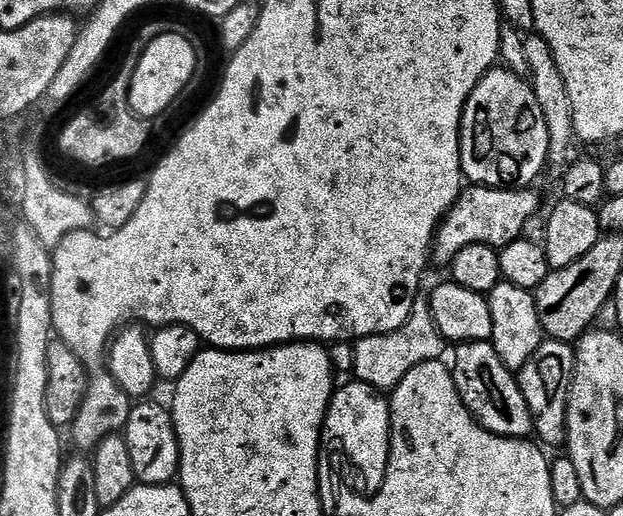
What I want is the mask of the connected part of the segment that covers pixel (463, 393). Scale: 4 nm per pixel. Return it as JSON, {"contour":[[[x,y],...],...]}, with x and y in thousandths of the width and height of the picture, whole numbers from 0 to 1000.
{"contour":[[[790,661],[743,663],[732,672],[724,700],[727,742],[740,781],[777,833],[804,849],[848,851],[856,841],[856,808],[839,775],[836,742],[825,719],[814,715],[795,682]]]}

